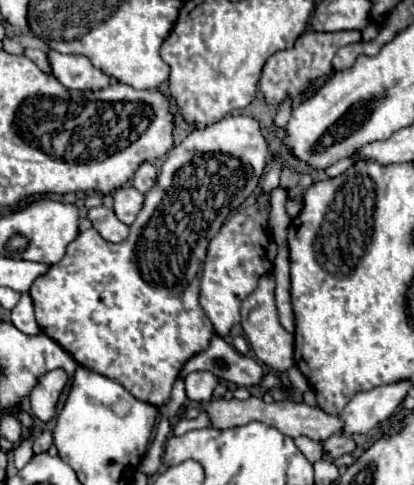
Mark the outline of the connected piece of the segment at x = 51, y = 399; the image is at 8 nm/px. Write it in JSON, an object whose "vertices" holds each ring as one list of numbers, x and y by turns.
{"vertices":[[62,369,50,371,38,381,34,391,30,393,33,416,43,422,48,422,54,418,58,397,60,397,66,381,68,381,68,375]]}

